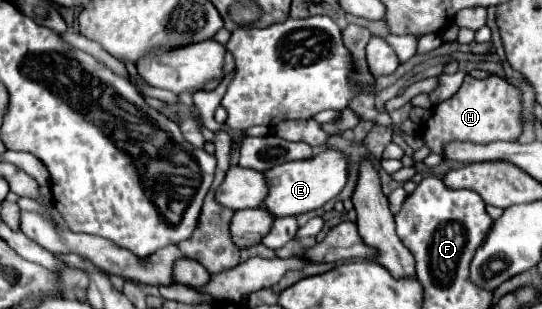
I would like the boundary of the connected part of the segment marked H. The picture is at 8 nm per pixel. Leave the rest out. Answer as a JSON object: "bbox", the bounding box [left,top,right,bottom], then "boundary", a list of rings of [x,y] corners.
{"bbox":[424,75,522,155],"boundary":[[[466,75],[458,93],[432,107],[432,115],[424,123],[424,145],[442,155],[442,149],[450,141],[470,141],[488,145],[494,141],[518,141],[522,135],[522,91],[502,77],[474,79]]]}

